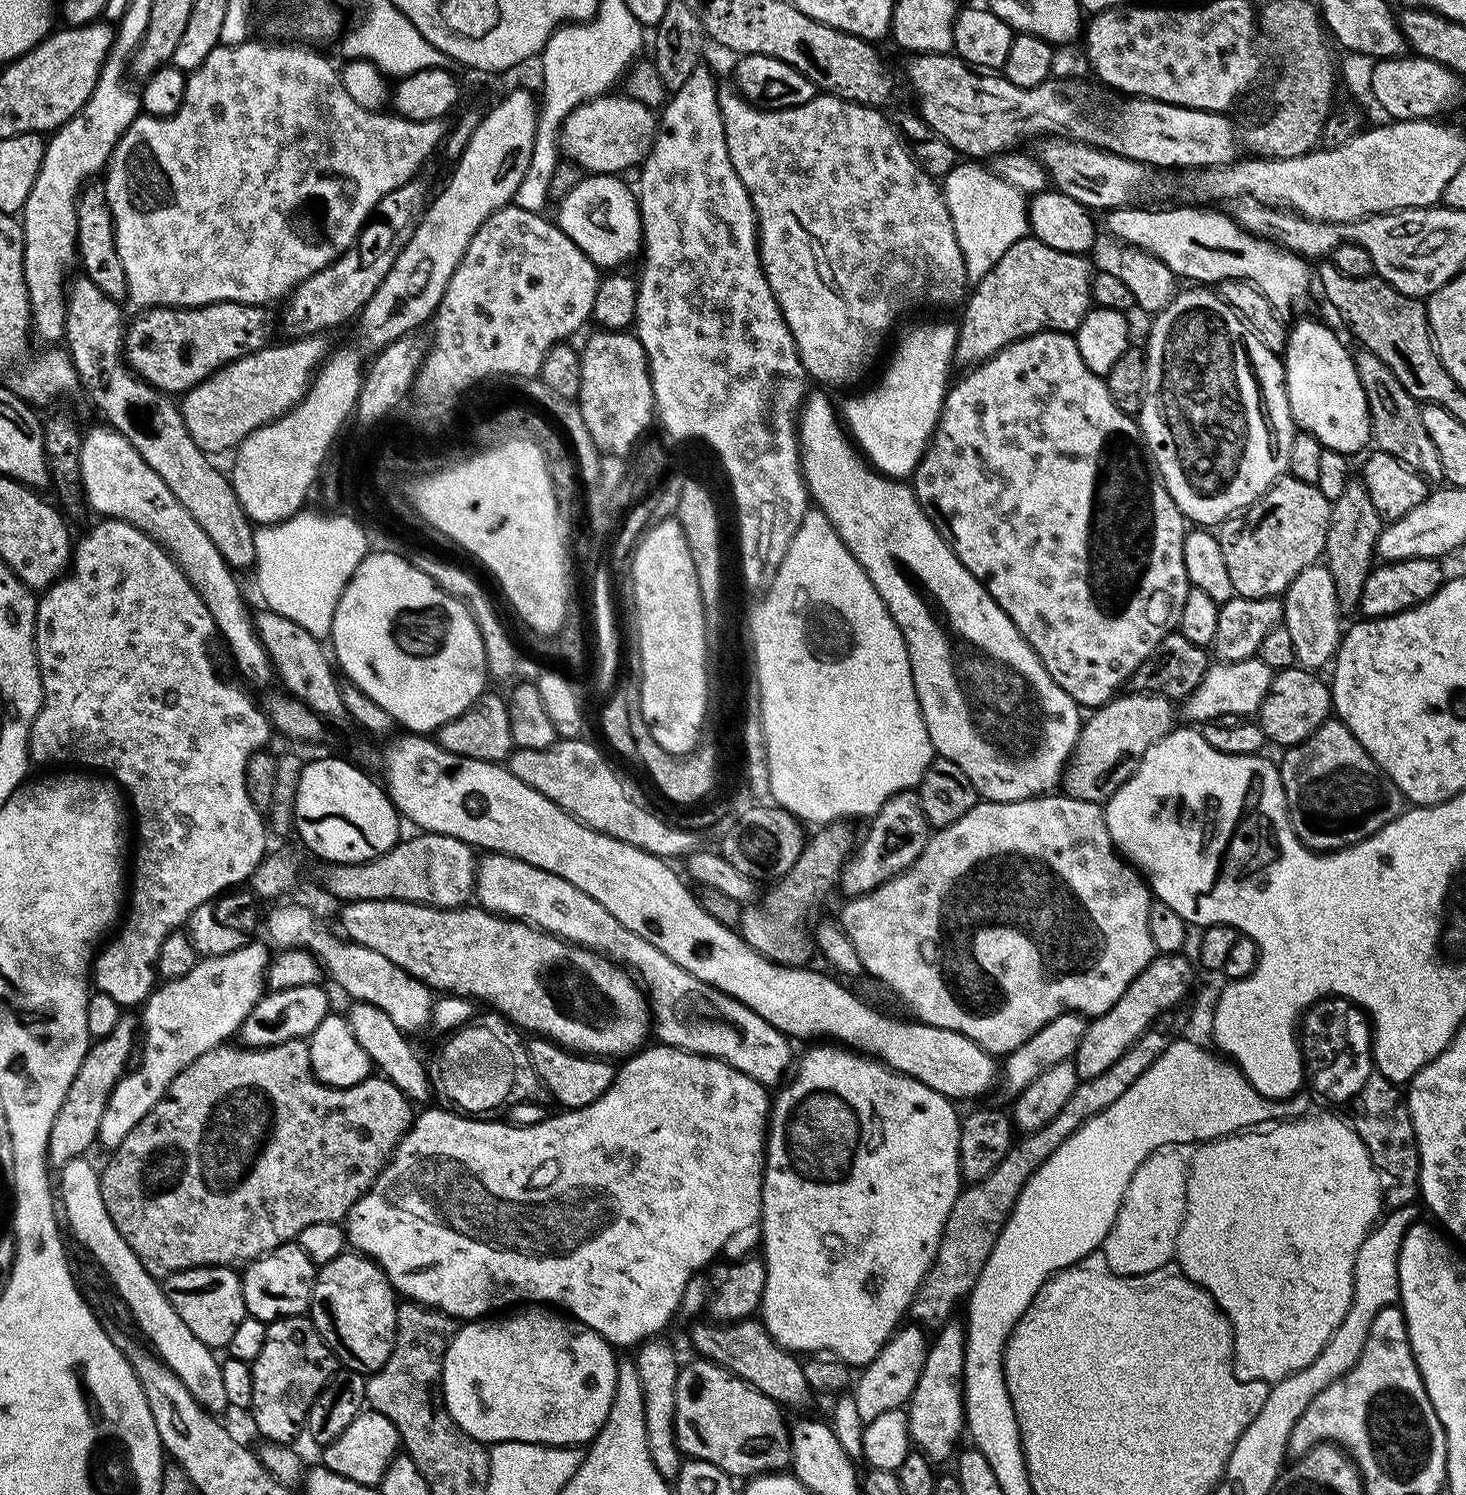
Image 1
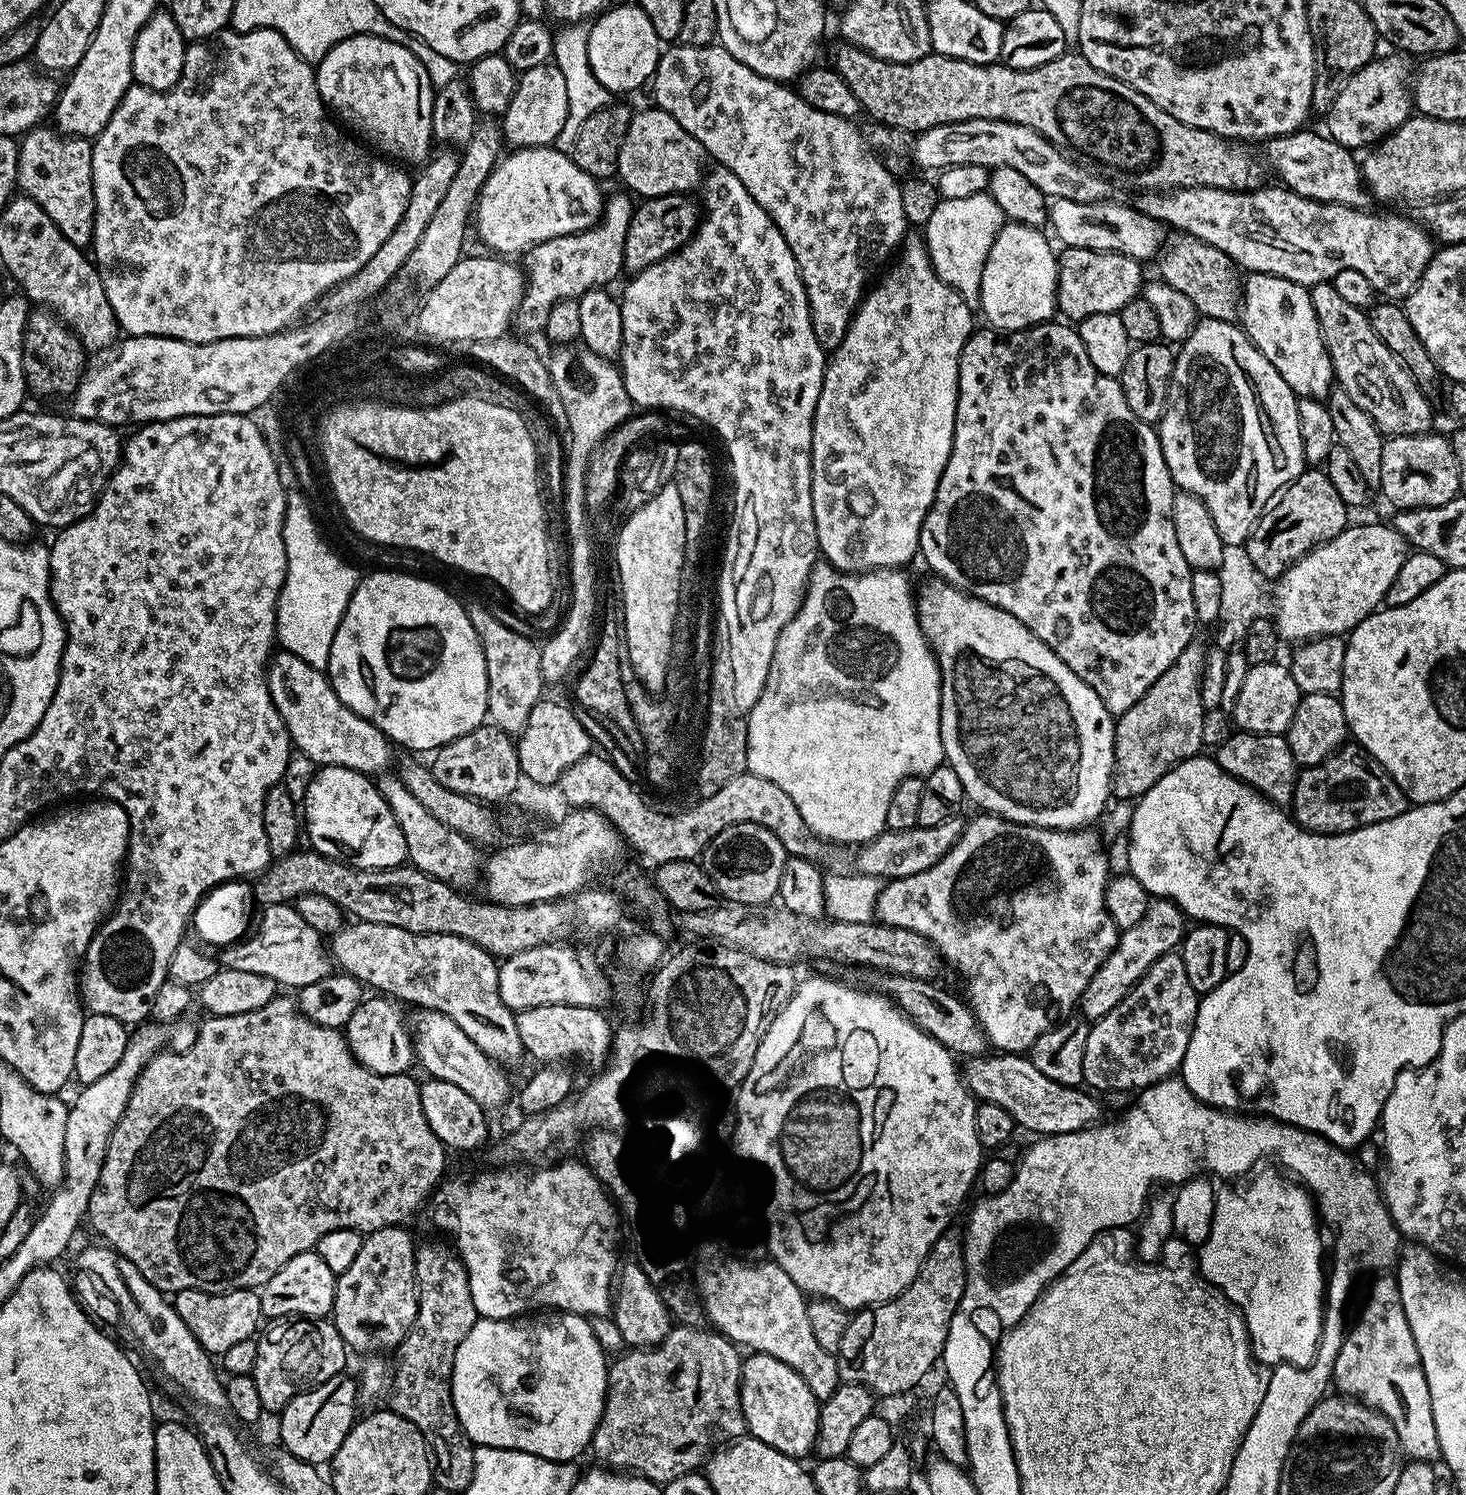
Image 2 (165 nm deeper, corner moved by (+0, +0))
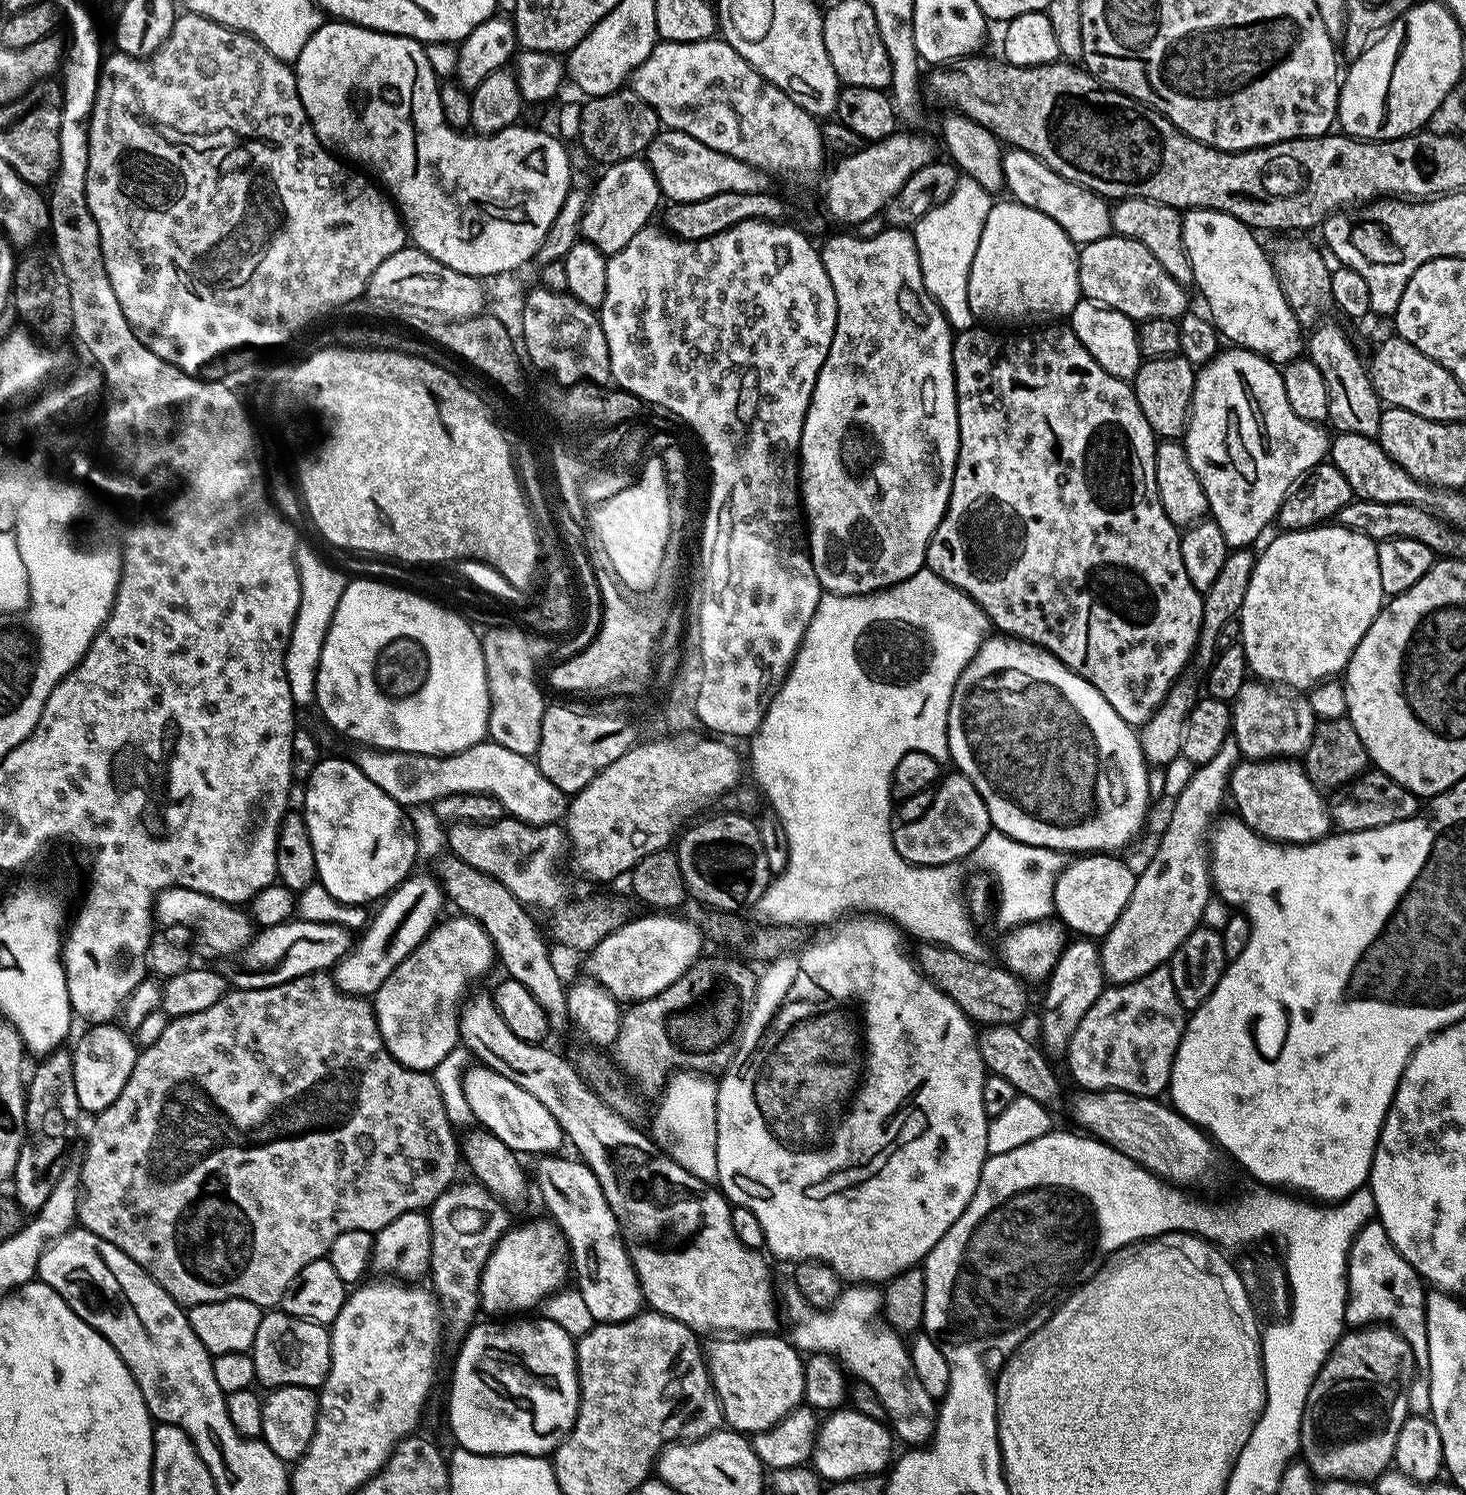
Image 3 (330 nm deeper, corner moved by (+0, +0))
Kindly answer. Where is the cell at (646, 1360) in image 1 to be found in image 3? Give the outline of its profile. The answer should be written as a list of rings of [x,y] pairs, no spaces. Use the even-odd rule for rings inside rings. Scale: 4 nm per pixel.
[[[544,1154],[539,1157],[534,1172],[534,1184],[540,1187],[540,1196],[548,1207],[547,1215],[560,1227],[568,1240],[570,1264],[574,1269],[575,1287],[586,1301],[590,1314],[597,1324],[626,1322],[645,1307],[644,1295],[638,1282],[638,1274],[632,1265],[624,1236],[598,1186],[598,1178],[579,1158],[567,1160],[564,1154]]]

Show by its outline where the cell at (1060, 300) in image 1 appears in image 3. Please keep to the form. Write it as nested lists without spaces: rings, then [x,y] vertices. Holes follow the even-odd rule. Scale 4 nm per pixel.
[[[1109,234],[1098,238],[1098,242],[1090,242],[1079,249],[1078,282],[1083,299],[1095,300],[1105,308],[1113,308],[1126,314],[1133,322],[1150,318],[1170,318],[1179,321],[1189,311],[1189,289],[1179,284],[1162,265],[1158,258],[1142,246],[1142,242],[1131,240],[1125,236]]]

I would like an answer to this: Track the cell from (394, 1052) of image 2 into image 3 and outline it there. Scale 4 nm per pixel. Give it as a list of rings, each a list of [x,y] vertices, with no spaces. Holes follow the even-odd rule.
[[[463,914],[441,919],[406,959],[394,966],[394,974],[374,994],[376,1021],[390,1050],[403,1068],[431,1073],[461,1043],[461,1009],[472,980],[480,980],[497,963],[490,934],[477,920]]]

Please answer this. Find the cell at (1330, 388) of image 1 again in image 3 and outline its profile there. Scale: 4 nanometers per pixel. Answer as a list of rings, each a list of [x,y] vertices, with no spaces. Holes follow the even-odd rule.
[[[1209,208],[1187,209],[1182,219],[1182,238],[1192,267],[1192,284],[1204,295],[1204,300],[1208,303],[1206,312],[1216,325],[1216,331],[1225,341],[1257,352],[1277,366],[1297,359],[1305,351],[1306,336],[1298,318],[1294,318],[1294,310],[1290,310],[1290,302],[1286,302],[1286,294],[1282,294],[1282,286],[1278,286],[1269,253],[1266,248],[1264,252],[1263,246],[1256,241],[1257,233],[1238,218]]]

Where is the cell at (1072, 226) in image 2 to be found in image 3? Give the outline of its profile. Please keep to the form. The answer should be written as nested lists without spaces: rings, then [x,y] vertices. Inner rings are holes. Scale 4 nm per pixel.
[[[1009,147],[1003,153],[1003,158],[1004,188],[1012,191],[1011,199],[1046,214],[1046,218],[1054,218],[1054,222],[1066,230],[1073,244],[1083,246],[1098,242],[1098,238],[1112,232],[1112,209],[1105,197],[1062,178],[1037,156],[1021,148]]]

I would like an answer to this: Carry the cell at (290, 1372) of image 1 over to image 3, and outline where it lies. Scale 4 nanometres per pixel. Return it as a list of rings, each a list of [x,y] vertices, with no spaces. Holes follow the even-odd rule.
[[[268,1310],[261,1315],[250,1355],[256,1379],[261,1385],[265,1384],[265,1389],[302,1386],[316,1390],[328,1377],[332,1361],[332,1334],[323,1324],[303,1320],[283,1310]]]

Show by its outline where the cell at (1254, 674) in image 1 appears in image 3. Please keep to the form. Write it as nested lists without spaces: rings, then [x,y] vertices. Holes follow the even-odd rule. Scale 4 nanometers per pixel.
[[[1267,682],[1244,683],[1230,707],[1230,735],[1238,742],[1241,757],[1250,760],[1303,757],[1318,723],[1318,717],[1312,712],[1310,702],[1303,695],[1277,690]]]

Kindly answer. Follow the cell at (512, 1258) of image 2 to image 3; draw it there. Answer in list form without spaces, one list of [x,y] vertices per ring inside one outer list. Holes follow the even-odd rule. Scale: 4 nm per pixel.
[[[543,1218],[544,1220],[536,1220],[533,1224],[524,1224],[521,1228],[516,1228],[516,1226],[509,1227],[508,1231],[505,1232],[502,1239],[496,1244],[496,1248],[490,1254],[490,1258],[486,1262],[484,1267],[484,1273],[480,1279],[480,1307],[486,1313],[488,1312],[516,1312],[512,1314],[524,1314],[527,1308],[539,1309],[543,1305],[544,1301],[548,1299],[549,1296],[554,1292],[561,1291],[565,1287],[566,1281],[564,1279],[569,1279],[570,1276],[570,1253],[568,1251],[568,1240],[564,1237],[564,1233],[560,1231],[560,1227],[556,1225],[551,1219]]]

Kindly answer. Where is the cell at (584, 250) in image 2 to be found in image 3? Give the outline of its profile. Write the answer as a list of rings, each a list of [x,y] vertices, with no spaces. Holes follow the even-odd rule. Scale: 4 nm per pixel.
[[[640,156],[630,157],[626,161],[607,165],[603,169],[596,189],[591,189],[588,205],[580,223],[580,234],[598,250],[611,254],[622,250],[626,242],[637,239],[648,224],[648,219],[661,207],[662,193],[654,178],[647,159]]]

